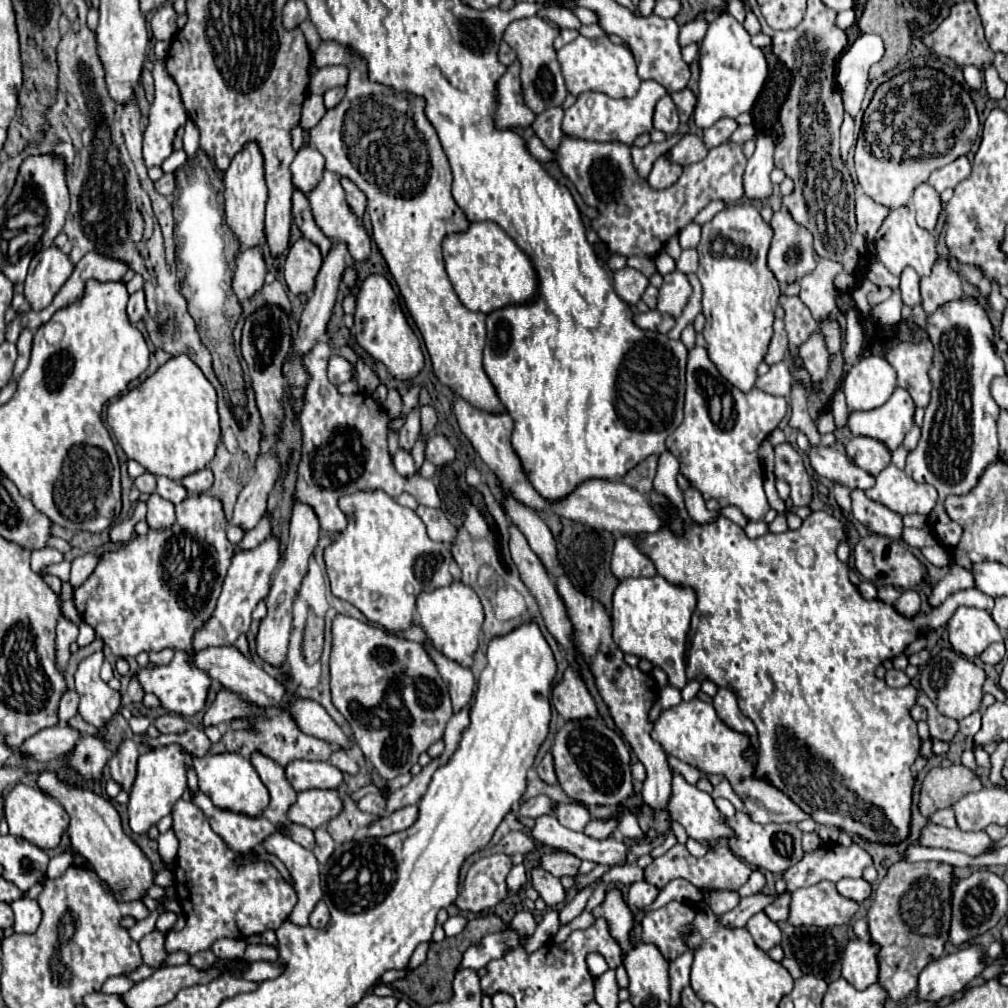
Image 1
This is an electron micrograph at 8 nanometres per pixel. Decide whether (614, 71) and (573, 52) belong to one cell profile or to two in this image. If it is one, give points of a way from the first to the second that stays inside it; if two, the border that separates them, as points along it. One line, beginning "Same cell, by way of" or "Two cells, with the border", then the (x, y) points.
Same cell, by way of (606, 67), (589, 62)

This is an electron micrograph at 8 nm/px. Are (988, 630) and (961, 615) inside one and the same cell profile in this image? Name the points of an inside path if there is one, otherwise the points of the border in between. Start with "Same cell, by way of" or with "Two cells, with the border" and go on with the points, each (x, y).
Same cell, by way of (976, 620)

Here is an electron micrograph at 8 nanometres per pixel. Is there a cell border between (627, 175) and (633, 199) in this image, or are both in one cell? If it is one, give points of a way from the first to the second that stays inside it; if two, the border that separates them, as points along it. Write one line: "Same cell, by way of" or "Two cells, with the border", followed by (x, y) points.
Same cell, by way of (627, 189)

